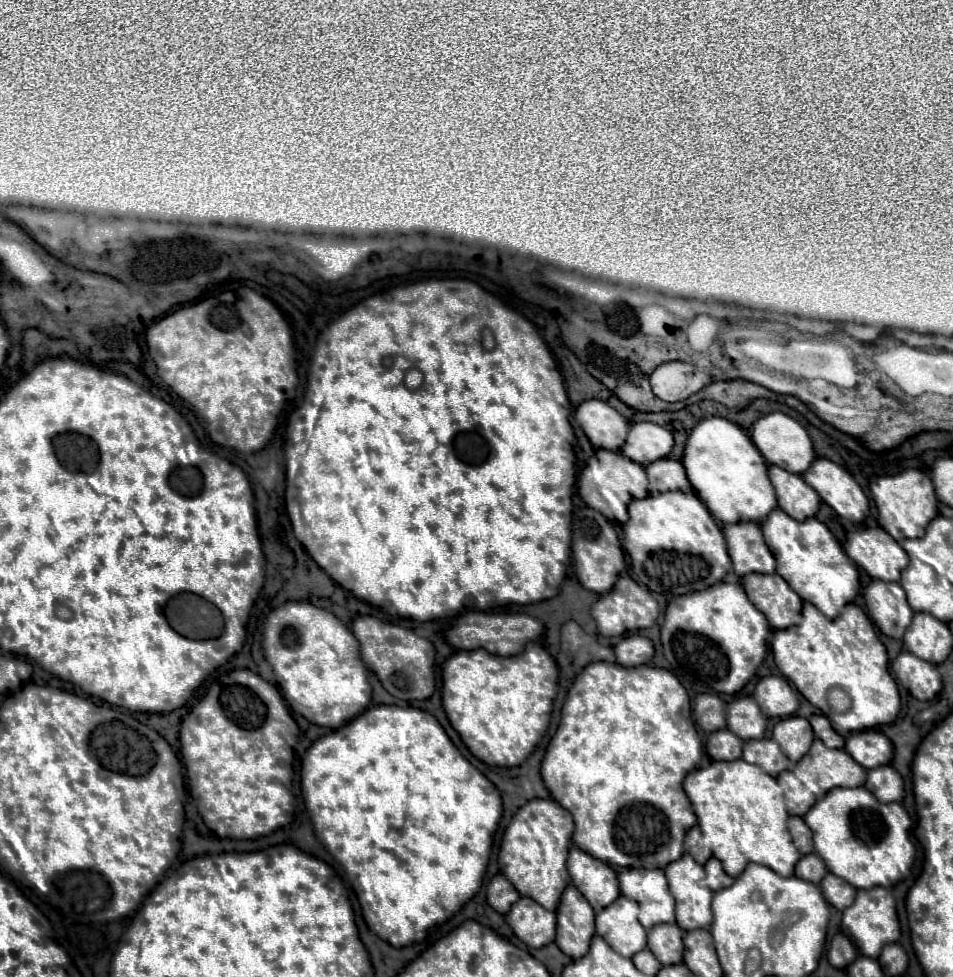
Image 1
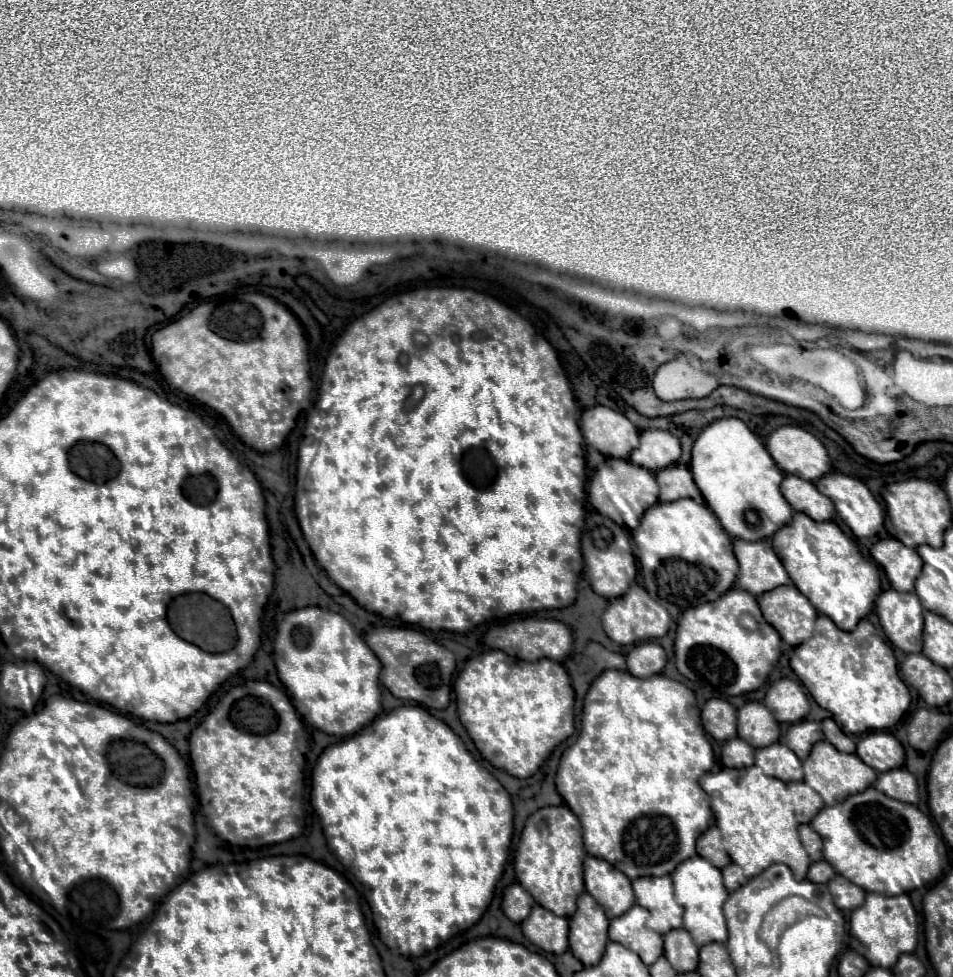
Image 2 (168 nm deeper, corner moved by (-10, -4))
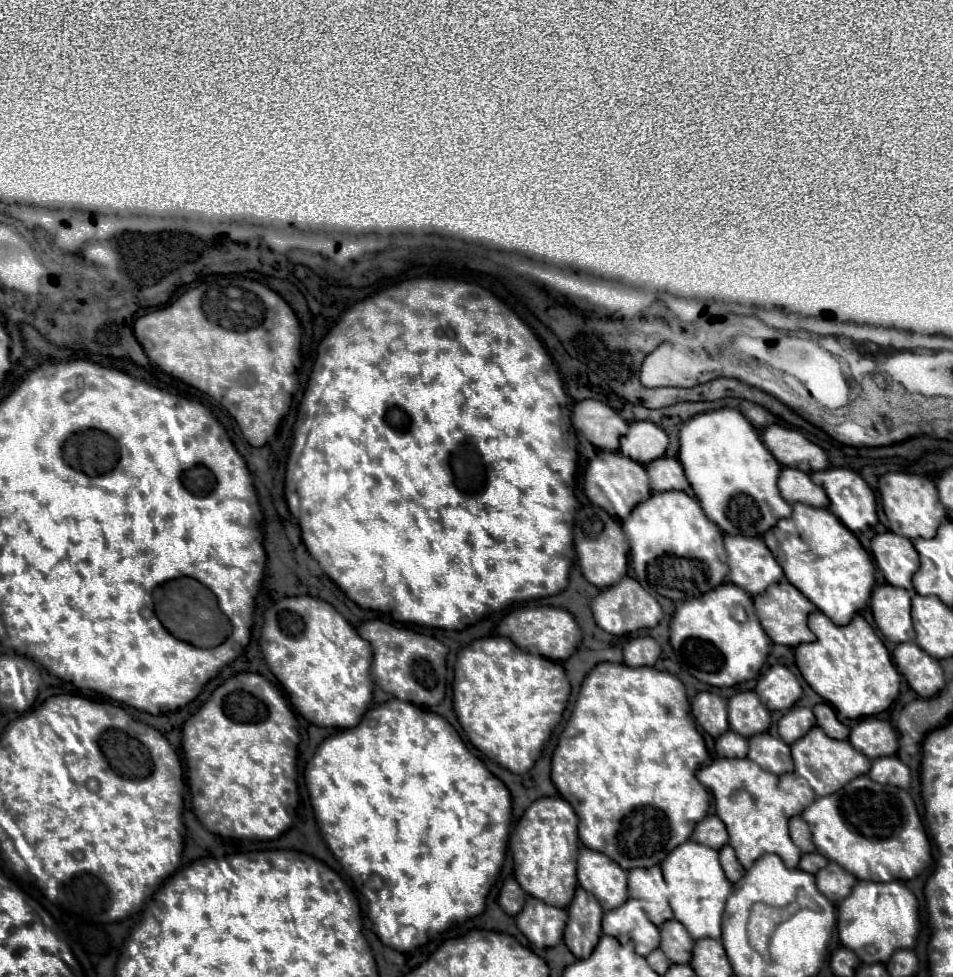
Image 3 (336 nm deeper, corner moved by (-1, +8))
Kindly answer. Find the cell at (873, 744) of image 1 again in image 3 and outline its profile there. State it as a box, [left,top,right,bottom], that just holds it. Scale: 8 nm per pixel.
[850,718,898,758]

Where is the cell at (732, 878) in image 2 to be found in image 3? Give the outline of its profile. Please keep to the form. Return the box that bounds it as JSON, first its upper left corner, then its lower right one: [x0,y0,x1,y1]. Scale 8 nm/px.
[720,844,744,882]

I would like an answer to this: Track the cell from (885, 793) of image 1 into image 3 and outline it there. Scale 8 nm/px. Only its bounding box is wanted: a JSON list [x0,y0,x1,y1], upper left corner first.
[868,756,910,790]

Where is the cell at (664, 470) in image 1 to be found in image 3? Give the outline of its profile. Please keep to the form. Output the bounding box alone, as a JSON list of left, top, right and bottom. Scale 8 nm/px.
[646,456,692,496]

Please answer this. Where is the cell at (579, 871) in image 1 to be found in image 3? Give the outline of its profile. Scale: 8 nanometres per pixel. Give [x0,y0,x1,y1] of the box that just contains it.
[578,848,628,910]

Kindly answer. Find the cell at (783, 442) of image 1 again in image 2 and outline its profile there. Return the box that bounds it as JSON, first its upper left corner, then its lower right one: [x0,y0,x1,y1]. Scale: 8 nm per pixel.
[767,426,831,482]

